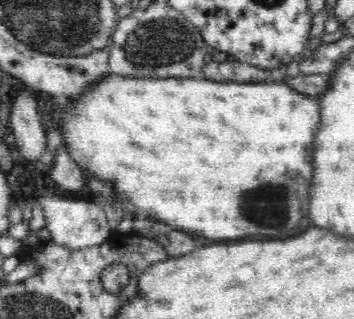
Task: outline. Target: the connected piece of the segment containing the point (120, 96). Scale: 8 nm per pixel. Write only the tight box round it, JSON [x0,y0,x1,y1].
[55,74,321,242]

